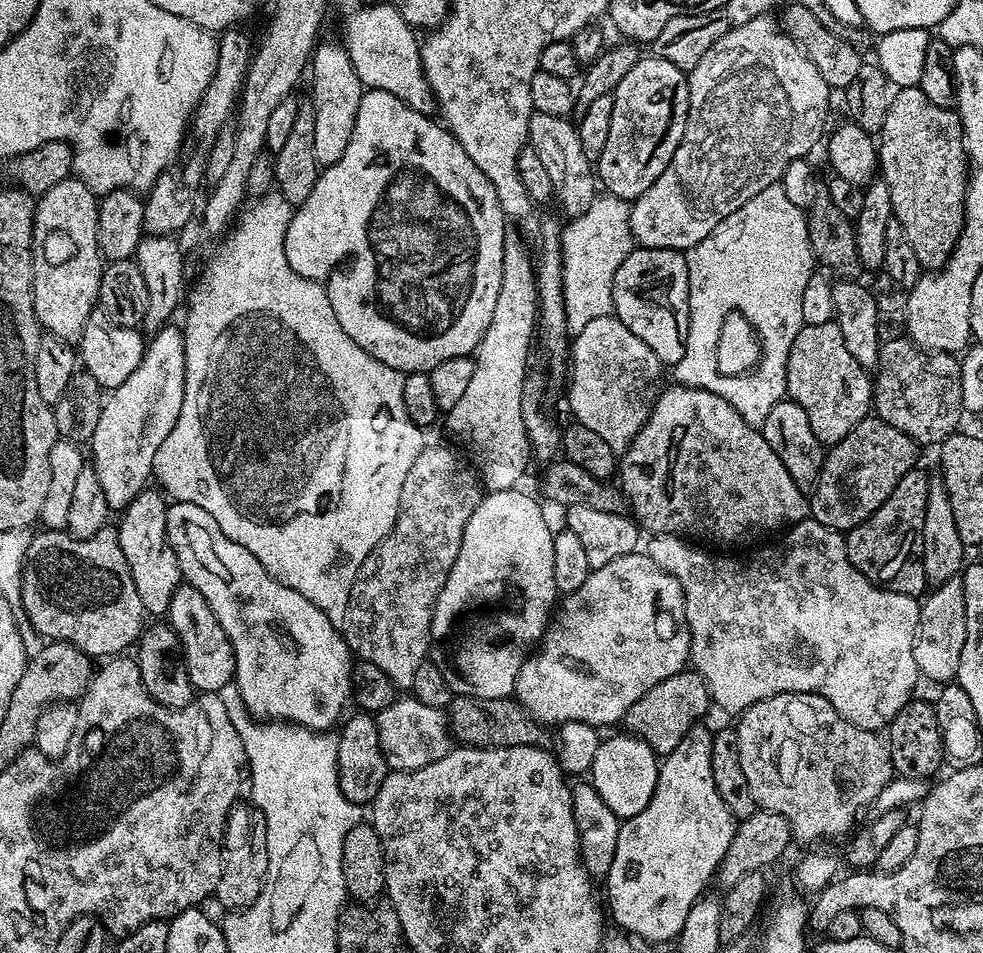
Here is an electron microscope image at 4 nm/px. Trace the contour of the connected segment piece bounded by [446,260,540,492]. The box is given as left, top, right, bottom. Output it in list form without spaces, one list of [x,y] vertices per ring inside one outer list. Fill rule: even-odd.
[[[520,260],[516,268],[505,267],[502,274],[502,286],[498,290],[498,302],[494,305],[494,314],[486,334],[482,334],[480,344],[474,353],[476,365],[462,399],[452,408],[447,409],[448,432],[461,444],[463,455],[470,461],[480,477],[480,483],[488,492],[507,492],[515,489],[524,476],[530,461],[526,422],[522,416],[522,398],[524,382],[528,376],[526,360],[530,340],[534,338],[534,329],[538,322],[540,287],[536,284],[537,269],[528,260]]]

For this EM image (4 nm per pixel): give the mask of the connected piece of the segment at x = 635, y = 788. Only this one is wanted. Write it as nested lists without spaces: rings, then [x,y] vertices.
[[[631,734],[623,735],[612,736],[609,740],[608,737],[601,739],[598,754],[594,754],[590,782],[594,790],[598,790],[602,802],[606,802],[606,806],[610,806],[610,810],[614,810],[621,821],[626,821],[646,810],[646,802],[650,802],[658,782],[660,760],[646,742]]]

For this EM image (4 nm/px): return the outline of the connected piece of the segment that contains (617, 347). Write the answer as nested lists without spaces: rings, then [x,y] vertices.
[[[615,316],[594,318],[594,322],[582,326],[580,332],[575,333],[570,344],[570,363],[568,372],[568,406],[572,410],[575,423],[594,430],[618,454],[628,451],[632,439],[642,430],[642,426],[650,418],[656,399],[660,397],[662,385],[665,383],[664,372],[666,365],[660,361],[658,354],[633,334],[626,330],[626,326]]]

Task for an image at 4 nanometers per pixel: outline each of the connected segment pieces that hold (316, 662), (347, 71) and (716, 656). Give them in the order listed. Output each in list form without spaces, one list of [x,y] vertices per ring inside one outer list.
[[[194,502],[169,503],[166,538],[178,558],[183,583],[194,586],[194,590],[206,598],[206,606],[214,610],[218,626],[222,626],[222,630],[226,630],[226,638],[230,638],[236,659],[234,688],[249,715],[266,722],[301,724],[315,732],[335,729],[345,715],[344,707],[350,704],[354,663],[341,629],[332,624],[330,618],[326,618],[326,614],[310,602],[310,598],[302,598],[298,590],[282,586],[282,582],[271,576],[266,566],[262,566],[262,562],[258,562],[246,546],[238,546],[238,542],[226,538],[226,534],[222,534],[222,526],[218,526],[218,522],[214,522],[214,517],[206,514],[202,506],[194,506]]]
[[[317,43],[310,61],[310,76],[312,72],[312,93],[310,99],[314,106],[314,158],[321,169],[328,168],[338,158],[342,158],[342,153],[346,151],[346,145],[350,143],[350,134],[354,134],[354,118],[358,118],[358,102],[362,102],[365,94],[365,87],[355,73],[354,66],[351,65],[350,54],[345,45]]]
[[[811,518],[800,520],[797,524],[791,525],[779,537],[781,540],[777,544],[768,544],[765,548],[753,547],[748,550],[753,550],[753,552],[748,552],[745,556],[732,556],[736,554],[711,556],[708,552],[699,552],[698,549],[691,548],[688,545],[691,543],[686,542],[685,537],[665,532],[658,532],[647,537],[646,555],[654,562],[658,562],[658,566],[662,566],[662,570],[666,570],[666,574],[674,577],[678,586],[682,586],[684,605],[686,606],[686,622],[692,635],[690,664],[706,682],[711,703],[715,707],[717,704],[724,712],[739,714],[745,712],[750,706],[754,706],[754,702],[762,702],[771,696],[787,692],[813,692],[826,698],[826,702],[830,702],[830,706],[834,706],[836,713],[846,722],[850,722],[862,730],[879,733],[881,730],[887,729],[898,714],[898,710],[902,710],[902,706],[906,706],[908,701],[913,699],[915,692],[912,691],[916,688],[916,680],[921,679],[918,666],[914,662],[914,638],[918,630],[921,601],[917,597],[898,594],[894,590],[886,590],[874,582],[870,582],[870,578],[863,576],[850,562],[850,558],[846,554],[844,537],[845,533],[836,532],[830,526],[822,526],[822,522]]]

